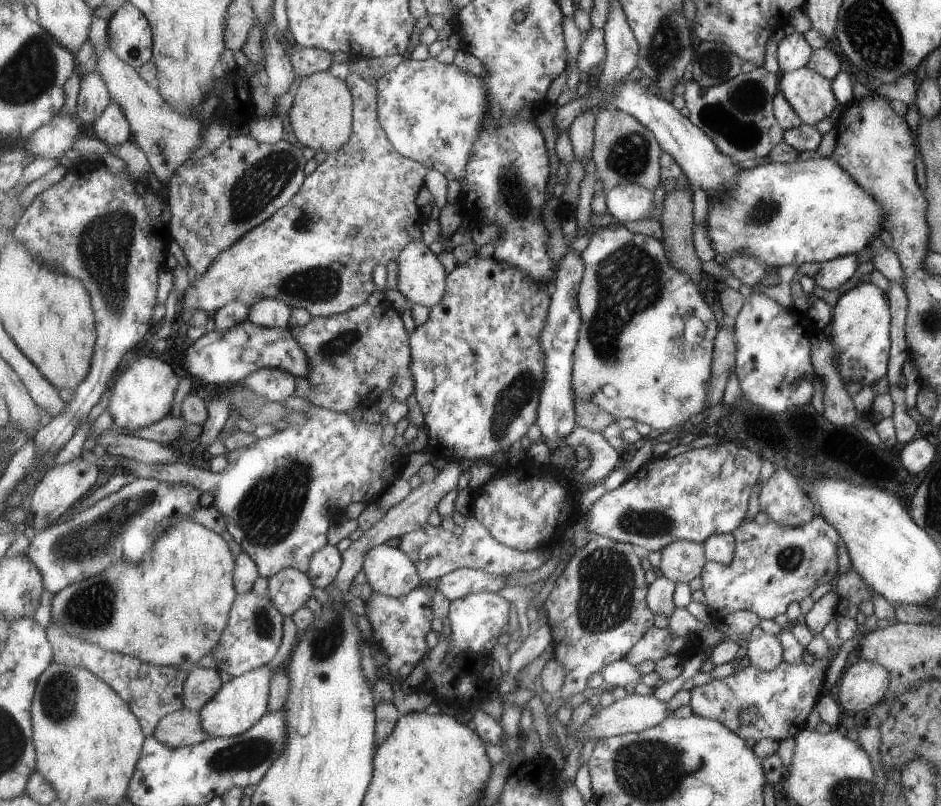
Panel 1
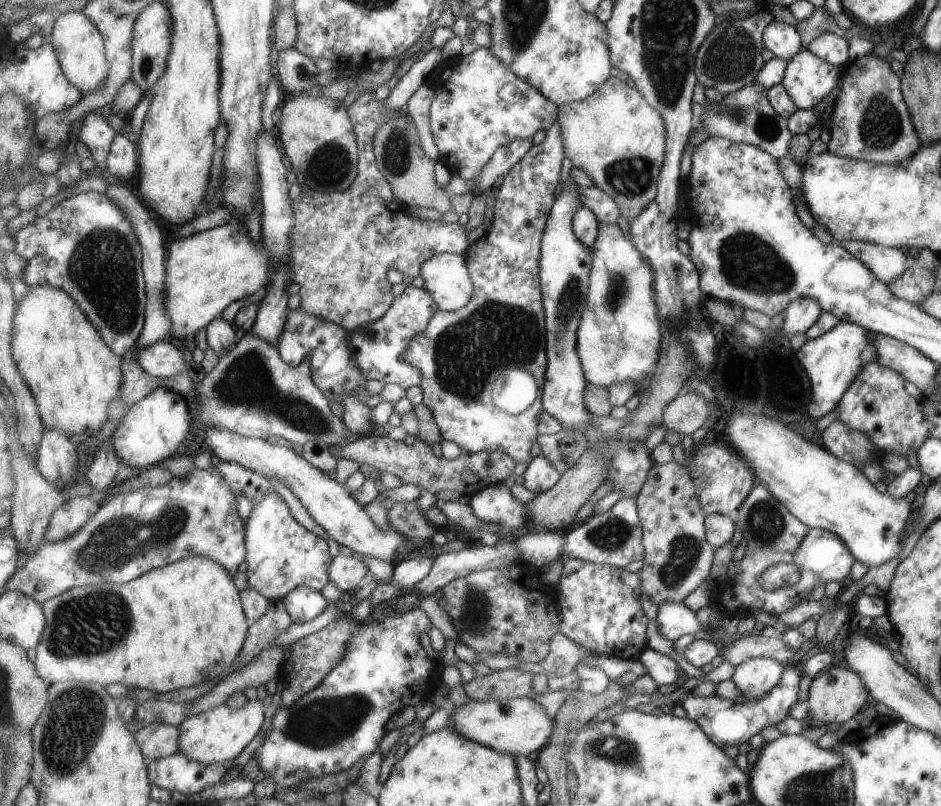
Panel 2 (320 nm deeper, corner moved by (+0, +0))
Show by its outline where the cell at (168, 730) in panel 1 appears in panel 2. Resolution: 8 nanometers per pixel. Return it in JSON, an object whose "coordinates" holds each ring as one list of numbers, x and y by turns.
{"coordinates":[[157,722,139,730,135,737,148,761,172,756,181,748,180,726]]}

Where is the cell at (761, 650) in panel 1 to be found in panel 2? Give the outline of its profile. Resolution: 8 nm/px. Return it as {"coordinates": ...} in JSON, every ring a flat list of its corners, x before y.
{"coordinates":[[753,656,735,668,733,681,749,698,759,698,782,679,784,665,771,658]]}

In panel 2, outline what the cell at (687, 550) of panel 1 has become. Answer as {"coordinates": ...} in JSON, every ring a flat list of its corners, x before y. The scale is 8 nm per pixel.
{"coordinates":[[674,461,656,463,637,498,637,505,646,548,638,591,657,606,665,600,683,602,691,592,708,581,715,562,715,548,707,541,706,514,699,504,697,488,687,463,683,466]]}

